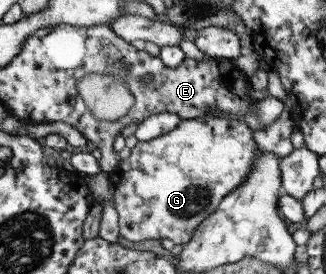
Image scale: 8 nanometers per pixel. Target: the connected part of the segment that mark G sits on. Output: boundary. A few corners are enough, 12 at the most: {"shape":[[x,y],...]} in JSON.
{"shape":[[184,119],[109,173],[119,234],[190,241],[260,153]]}

